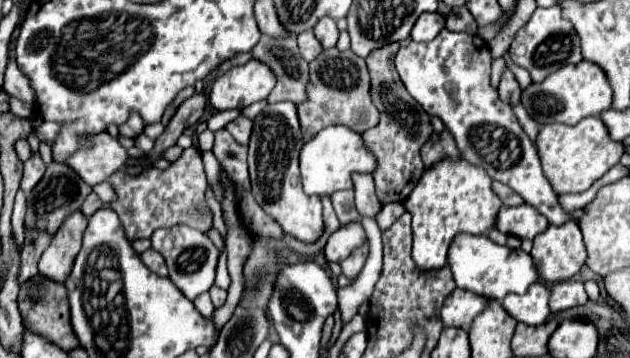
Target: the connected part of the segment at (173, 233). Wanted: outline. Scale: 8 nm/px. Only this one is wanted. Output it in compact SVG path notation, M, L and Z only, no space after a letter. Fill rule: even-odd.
M172 226L172 228L160 228L156 230L156 234L152 234L150 238L152 248L156 252L160 252L162 248L162 256L168 264L168 278L172 280L172 284L184 292L184 296L188 300L194 300L196 296L200 296L202 292L206 292L212 284L214 284L214 272L216 272L216 264L218 264L218 250L216 246L210 242L210 238L190 226Z

